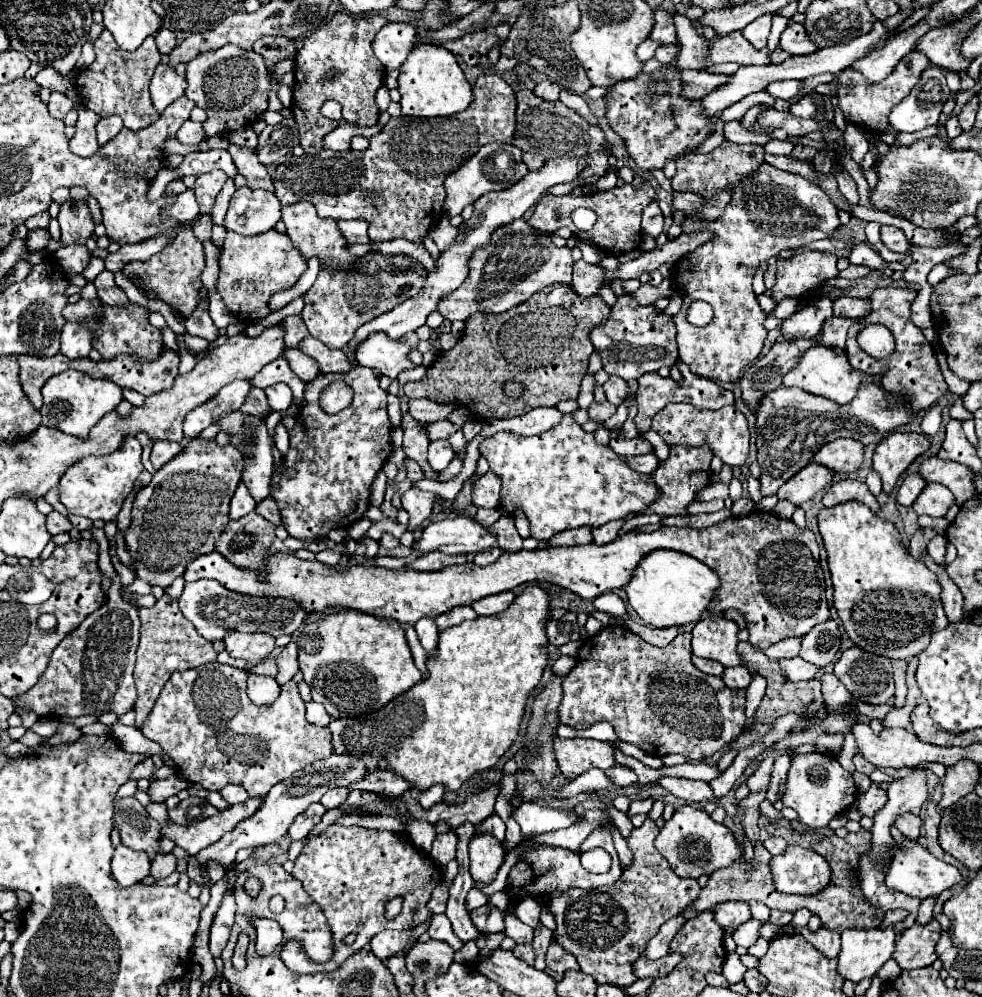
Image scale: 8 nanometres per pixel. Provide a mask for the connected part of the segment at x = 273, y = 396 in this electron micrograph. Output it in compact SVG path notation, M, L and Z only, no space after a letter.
M272 385L264 389L264 393L272 411L284 411L292 403L292 391L288 385Z

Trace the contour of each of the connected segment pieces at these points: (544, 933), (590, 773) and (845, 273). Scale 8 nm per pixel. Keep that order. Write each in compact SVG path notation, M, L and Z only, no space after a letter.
M540 927L534 931L534 953L536 953L536 959L534 959L534 967L544 971L546 969L546 963L544 963L544 957L546 957L546 951L548 951L548 945L552 941L552 931L546 929L546 927Z
M592 768L576 777L574 781L562 785L554 799L568 799L568 797L576 797L580 793L598 793L606 787L610 787L612 783L606 779L605 772L601 769Z
M850 265L847 269L840 271L838 276L849 280L855 280L867 276L870 271L872 270L869 267Z

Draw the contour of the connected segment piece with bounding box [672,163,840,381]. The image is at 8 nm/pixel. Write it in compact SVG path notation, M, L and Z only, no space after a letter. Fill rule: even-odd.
M762 163L752 177L744 177L744 185L736 189L720 221L704 221L700 217L700 205L704 205L704 199L694 193L672 195L672 207L684 215L684 233L712 233L710 241L680 257L672 269L672 283L684 295L682 309L672 317L678 331L676 341L680 359L692 373L712 381L736 381L744 367L760 355L768 335L764 327L766 313L760 309L752 291L756 269L784 249L796 249L816 239L832 237L840 227L840 219L834 203L818 185L768 163ZM698 299L714 307L714 321L706 327L694 327L686 321L686 309Z

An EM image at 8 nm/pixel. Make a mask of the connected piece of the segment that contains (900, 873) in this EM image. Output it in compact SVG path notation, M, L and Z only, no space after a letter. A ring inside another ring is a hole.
M894 825L890 828L890 833L894 840L898 842L896 847L896 855L886 871L886 885L890 889L896 889L900 893L906 893L910 897L918 897L920 901L926 897L938 897L944 889L950 889L954 885L958 885L962 881L962 875L956 867L946 865L944 861L936 859L932 853L928 853L928 849L924 849L922 845L914 845L912 841L904 836ZM903 842L910 845L904 849Z

